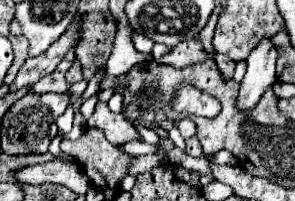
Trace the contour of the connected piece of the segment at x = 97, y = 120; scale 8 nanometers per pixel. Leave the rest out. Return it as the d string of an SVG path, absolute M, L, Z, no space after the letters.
M96 103L96 111L88 119L88 127L102 129L112 145L124 145L128 141L140 139L138 131L120 113L112 113L106 103Z

